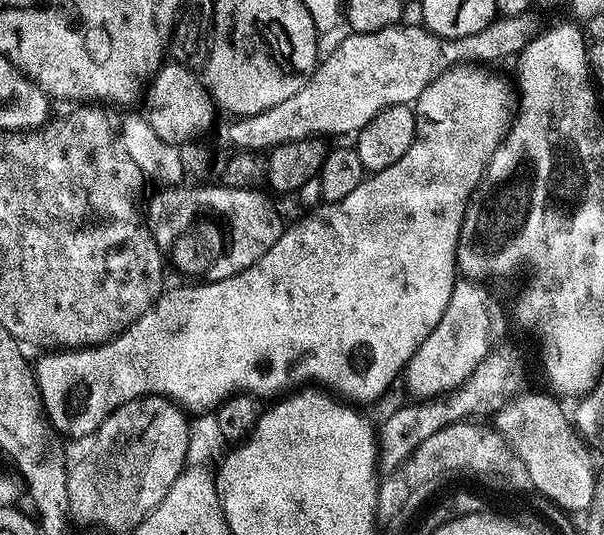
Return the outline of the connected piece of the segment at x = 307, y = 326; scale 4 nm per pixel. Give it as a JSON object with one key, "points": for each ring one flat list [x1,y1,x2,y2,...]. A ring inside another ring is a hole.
{"points":[[460,62,437,72,416,99,414,105,416,133,414,142,410,142,410,150,406,150,406,154,402,154,402,158,398,158,394,166,386,166,386,170,365,175,364,181,352,193,346,194,346,198,333,204,321,203,313,207,307,213,309,216,302,217,297,224,289,223,278,238,278,242,274,242,274,246,270,246,270,250,266,250,266,254,262,254,262,258,258,258,254,266,230,278,208,280,203,282,204,284,192,284,189,288,176,288,169,296,168,293,161,294,151,310,142,314,123,332,116,333,108,343,100,344,97,348,56,350,51,354,41,355,44,357,34,364,36,384,40,388,43,411,48,413,48,421,53,428,64,438,91,437,115,408,140,396,166,396,173,404,180,405,189,413,208,411,211,413,228,397,235,396,237,393,247,393,255,398,263,398,262,396,276,398,281,394,303,389,305,386,319,386,353,405,368,406,382,396,388,388,393,387,401,373,407,369,410,358,416,353,418,346,426,342,430,330,438,326,442,313,446,311,450,294,458,279,456,247,460,241,460,231,465,224,462,213,469,207,470,197,479,189,480,180,484,176,484,171,488,169,492,155,507,139,518,116,518,96,513,85,511,88,502,77,491,76,488,71,489,69,484,66]]}

